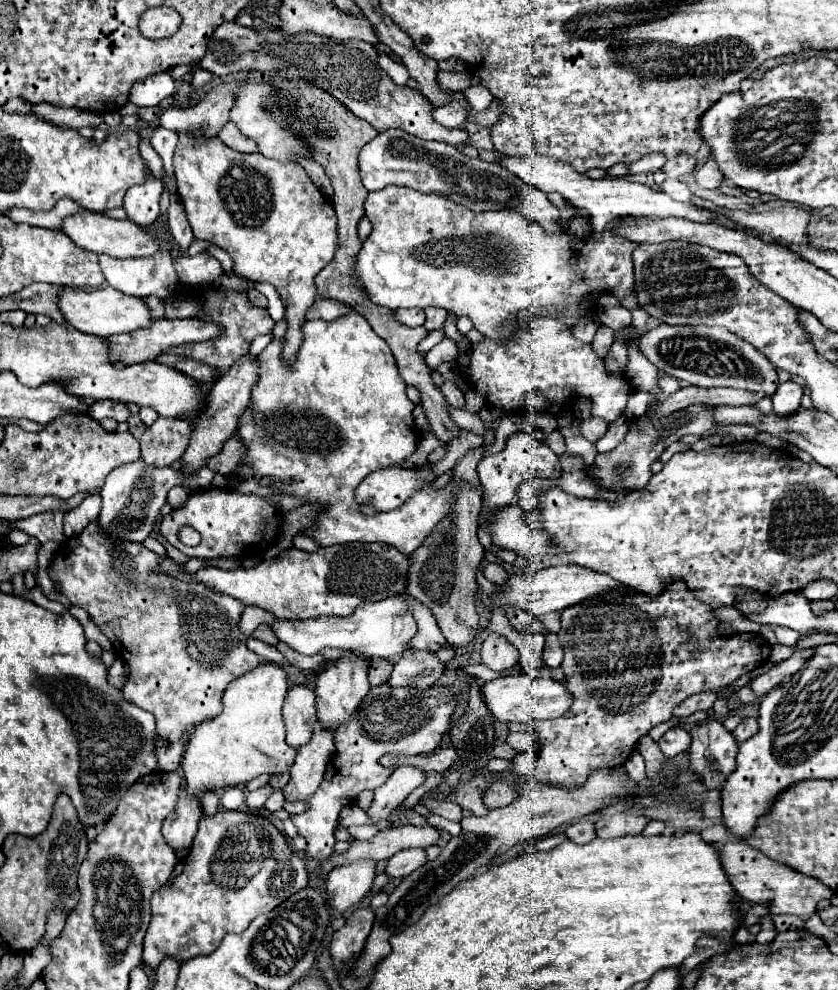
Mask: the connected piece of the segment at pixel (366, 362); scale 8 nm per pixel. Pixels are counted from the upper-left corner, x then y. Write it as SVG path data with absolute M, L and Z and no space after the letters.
M358 312L346 314L346 318L338 318L332 322L310 320L304 324L302 332L304 346L300 348L294 366L284 366L282 362L284 337L274 338L258 356L260 380L252 390L250 406L238 420L240 426L236 432L248 446L244 462L254 466L256 480L260 480L262 476L270 476L276 488L294 496L306 496L312 504L324 506L324 512L320 512L318 518L318 528L310 532L310 536L314 536L320 546L348 542L384 542L404 554L410 554L424 542L424 538L434 530L442 516L450 512L456 486L452 482L448 482L440 490L436 490L432 484L424 486L400 508L392 512L378 512L370 518L358 512L354 496L354 488L358 486L358 482L378 468L396 466L398 462L408 458L420 442L420 434L416 432L412 420L414 404L406 396L406 382L398 374L398 366L390 352L390 346L382 342L382 338Z

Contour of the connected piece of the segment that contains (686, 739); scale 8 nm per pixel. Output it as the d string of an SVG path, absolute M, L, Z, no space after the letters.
M674 726L658 740L658 746L664 752L664 756L682 754L682 752L686 752L690 748L690 734L686 730Z

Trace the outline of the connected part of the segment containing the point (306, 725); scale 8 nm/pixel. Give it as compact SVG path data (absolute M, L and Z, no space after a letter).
M292 684L288 688L282 718L286 726L286 742L294 748L306 744L318 724L314 698L316 698L316 692L308 686Z

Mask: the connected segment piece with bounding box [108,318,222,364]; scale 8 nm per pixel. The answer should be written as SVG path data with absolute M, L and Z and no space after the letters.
M158 320L154 322L154 326L150 326L150 330L134 330L128 334L118 334L118 336L110 336L110 362L122 362L122 364L140 364L140 362L150 362L156 360L158 356L162 356L164 352L184 346L184 344L192 344L192 342L206 342L206 340L214 340L216 336L222 334L222 326L216 322L206 322L206 320Z

